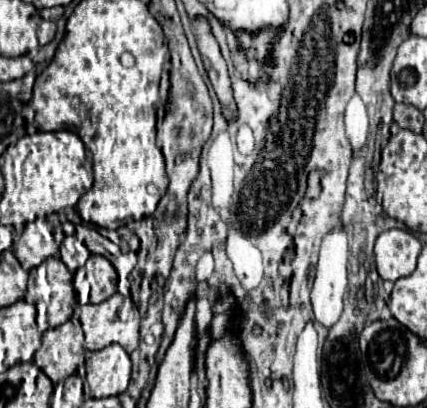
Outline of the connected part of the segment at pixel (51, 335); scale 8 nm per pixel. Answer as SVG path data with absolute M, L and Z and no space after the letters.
M67 321L55 329L47 329L43 333L43 345L35 353L33 363L53 381L61 383L69 375L77 371L79 355L73 351L75 347L75 333L73 323Z

